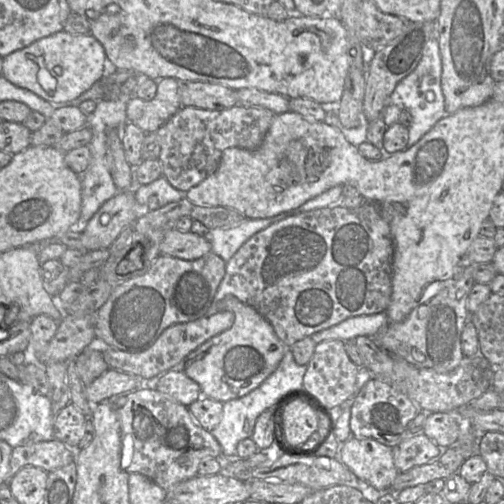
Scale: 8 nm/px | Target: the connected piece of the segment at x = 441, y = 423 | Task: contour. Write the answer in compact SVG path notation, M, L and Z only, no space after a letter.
M457 410L431 413L424 422L424 434L441 448L453 446L472 429L469 419Z

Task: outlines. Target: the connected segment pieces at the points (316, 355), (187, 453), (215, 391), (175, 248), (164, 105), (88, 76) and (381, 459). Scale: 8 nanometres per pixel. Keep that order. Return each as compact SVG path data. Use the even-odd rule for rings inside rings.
M327 340L317 343L312 358L307 364L307 370L303 378L303 388L299 388L305 396L313 400L318 407L325 413L333 414L334 408L339 407L345 400L354 393L359 367L355 365L346 353L345 341Z
M151 384L112 396L100 403L108 403L116 412L121 427L121 468L126 472L139 473L166 492L180 482L197 475L200 462L205 458L223 459L222 449L210 431L201 427L190 414L188 407L156 390Z
M225 297L217 303L217 310L233 313L231 328L203 343L172 369L183 371L198 383L203 396L225 403L259 387L276 370L288 347L262 315L237 298Z
M168 230L160 244L160 255L183 260L196 260L210 252L210 242L204 236L192 232Z
M162 78L157 82L156 95L151 100L131 98L127 103L126 115L129 123L144 132L156 132L181 107L179 97L180 81L175 78Z
M63 30L55 32L3 57L2 76L15 86L27 89L49 102L74 100L99 81L104 74L117 70L106 57L104 47L91 34L70 34Z
M352 436L340 443L338 459L359 479L381 492L389 491L399 474L394 464L393 447L372 438Z

